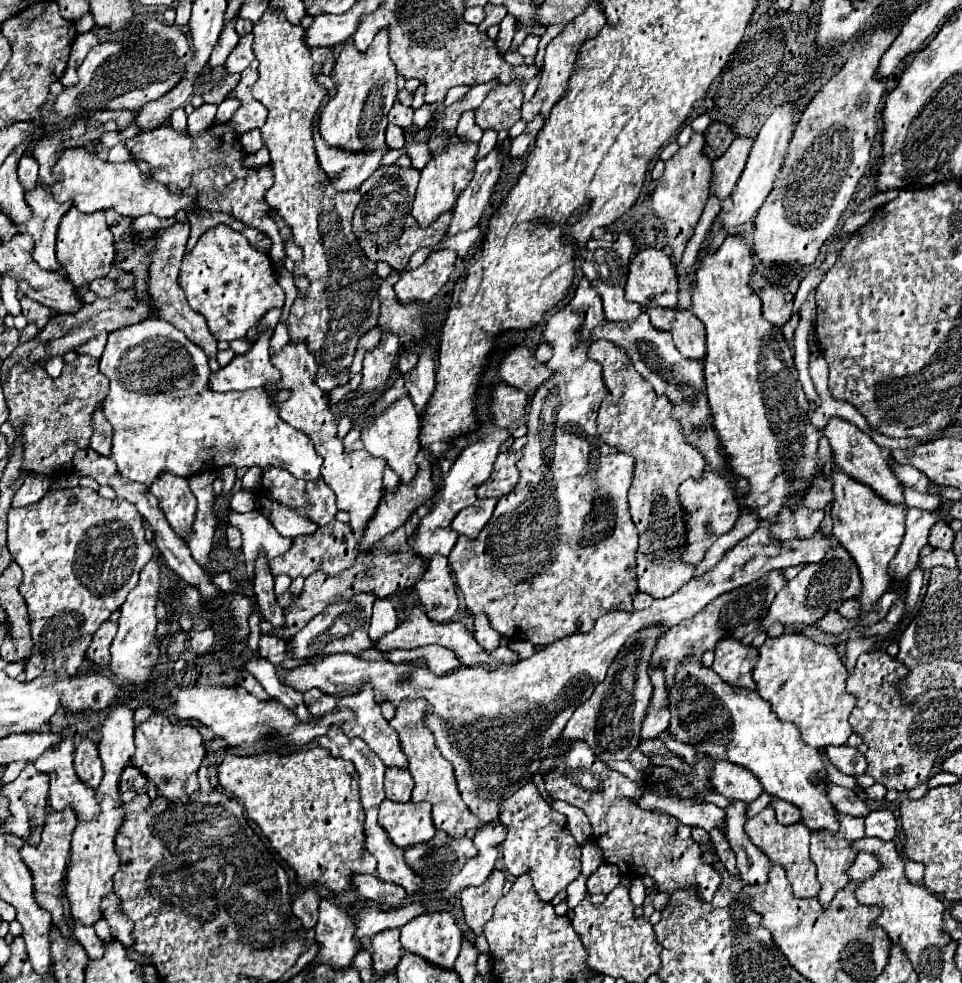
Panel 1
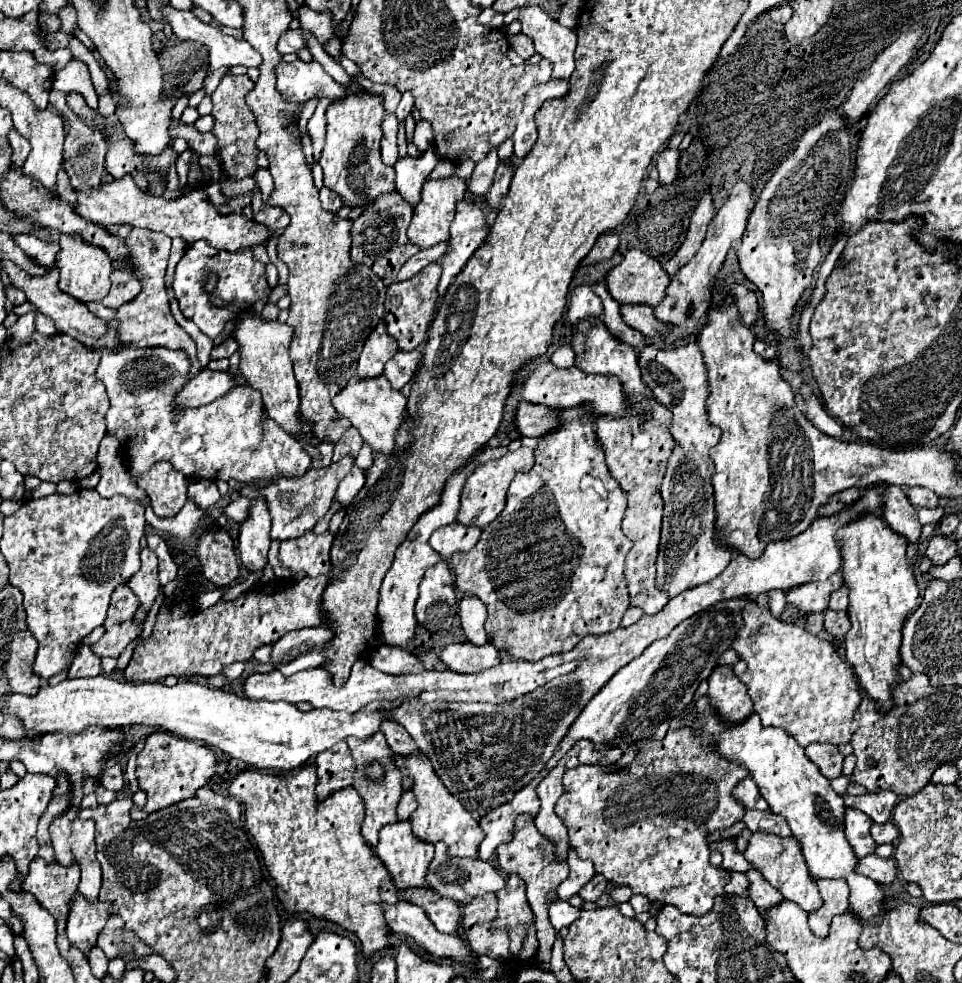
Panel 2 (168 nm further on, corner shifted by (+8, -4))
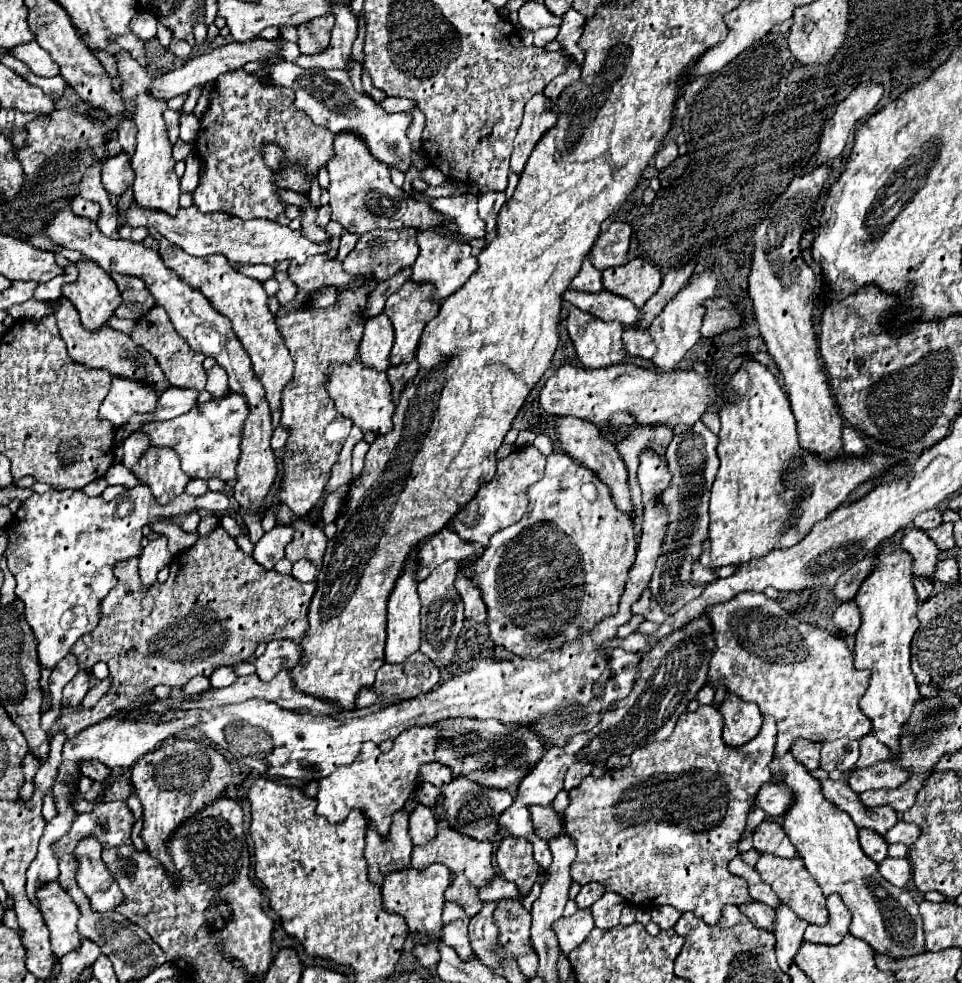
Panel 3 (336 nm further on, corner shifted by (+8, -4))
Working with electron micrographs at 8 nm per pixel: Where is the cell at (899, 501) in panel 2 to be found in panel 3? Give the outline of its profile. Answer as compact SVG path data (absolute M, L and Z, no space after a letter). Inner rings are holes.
M903 528L903 538L899 546L913 556L913 574L933 580L935 564L939 562L939 548L927 536L927 532L919 528Z

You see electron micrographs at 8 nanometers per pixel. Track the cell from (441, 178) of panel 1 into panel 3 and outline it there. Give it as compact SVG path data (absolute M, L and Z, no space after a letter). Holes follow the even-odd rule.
M441 214L441 216L443 220L441 224L437 224L437 228L433 226L433 228L417 232L419 256L413 264L413 276L411 276L413 282L433 282L437 286L435 300L443 300L449 294L457 292L465 284L465 280L477 270L477 260L475 256L471 256L473 254L471 246L461 240L457 222L447 214Z

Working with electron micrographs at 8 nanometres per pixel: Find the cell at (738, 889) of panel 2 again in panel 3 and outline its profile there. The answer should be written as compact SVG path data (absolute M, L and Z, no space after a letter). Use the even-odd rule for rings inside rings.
M749 902L747 906L743 904L743 906L739 906L739 910L745 914L745 916L749 916L751 920L753 920L753 924L757 924L757 926L763 926L765 930L773 930L773 908L771 906L767 906L765 902Z

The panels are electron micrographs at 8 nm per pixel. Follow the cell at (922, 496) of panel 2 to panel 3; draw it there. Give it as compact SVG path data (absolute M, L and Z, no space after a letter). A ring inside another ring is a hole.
M937 508L925 510L925 512L917 514L913 520L913 526L921 528L921 530L931 530L931 528L937 528L939 524L941 524L941 512Z

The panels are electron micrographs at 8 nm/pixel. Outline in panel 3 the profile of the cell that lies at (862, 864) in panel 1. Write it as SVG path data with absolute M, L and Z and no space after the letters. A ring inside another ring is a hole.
M885 858L879 862L879 874L897 888L903 888L911 878L911 868L907 858Z

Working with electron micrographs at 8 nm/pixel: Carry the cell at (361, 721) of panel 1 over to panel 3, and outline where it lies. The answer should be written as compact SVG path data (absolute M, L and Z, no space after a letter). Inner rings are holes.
M397 810L391 816L391 828L387 836L381 836L371 820L367 820L367 844L365 844L365 862L369 880L381 886L381 876L389 872L389 864L397 864L397 868L409 866L409 856L413 852L413 842L407 834L409 814L405 810Z

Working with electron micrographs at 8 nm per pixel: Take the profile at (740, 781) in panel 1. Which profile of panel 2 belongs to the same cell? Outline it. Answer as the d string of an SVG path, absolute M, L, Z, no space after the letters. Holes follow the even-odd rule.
M745 778L743 782L739 782L733 794L747 810L769 810L769 804L765 802L761 792L757 790L753 778Z

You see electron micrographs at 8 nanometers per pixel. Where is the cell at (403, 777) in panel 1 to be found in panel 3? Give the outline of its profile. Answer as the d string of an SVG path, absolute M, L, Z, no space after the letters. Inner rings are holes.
M417 804L409 816L409 836L413 844L427 844L433 838L435 830L435 816L429 806Z

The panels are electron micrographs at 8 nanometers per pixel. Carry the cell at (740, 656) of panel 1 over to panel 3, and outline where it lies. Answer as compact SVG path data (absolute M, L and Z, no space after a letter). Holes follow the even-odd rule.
M725 692L725 700L721 702L721 706L717 710L721 712L721 716L725 720L723 740L729 746L741 746L741 744L749 742L751 738L757 736L757 732L763 724L759 706L749 704L731 692Z

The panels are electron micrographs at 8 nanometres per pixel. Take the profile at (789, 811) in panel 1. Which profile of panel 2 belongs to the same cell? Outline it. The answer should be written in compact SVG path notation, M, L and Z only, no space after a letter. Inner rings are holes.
M749 810L743 818L743 822L749 826L751 832L757 832L757 830L765 830L769 834L775 834L775 836L781 836L781 838L787 838L791 836L791 830L787 826L785 820L781 820L781 816L773 814L771 810L767 812L759 812L759 810Z

